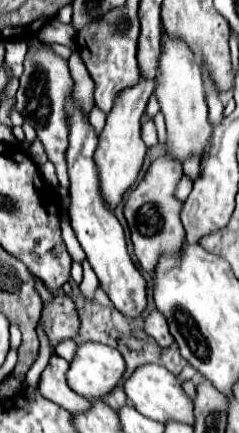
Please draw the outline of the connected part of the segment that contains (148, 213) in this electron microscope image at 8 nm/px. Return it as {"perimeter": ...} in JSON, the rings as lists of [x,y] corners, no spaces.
{"perimeter":[[[160,156],[150,164],[146,176],[128,194],[128,200],[124,204],[124,218],[132,232],[134,254],[140,262],[140,268],[146,272],[154,270],[154,264],[158,262],[158,256],[162,252],[178,252],[178,248],[182,248],[184,244],[186,232],[178,216],[182,202],[174,198],[174,188],[180,178],[182,178],[180,162],[176,162],[174,158],[170,160],[170,156]]]}

